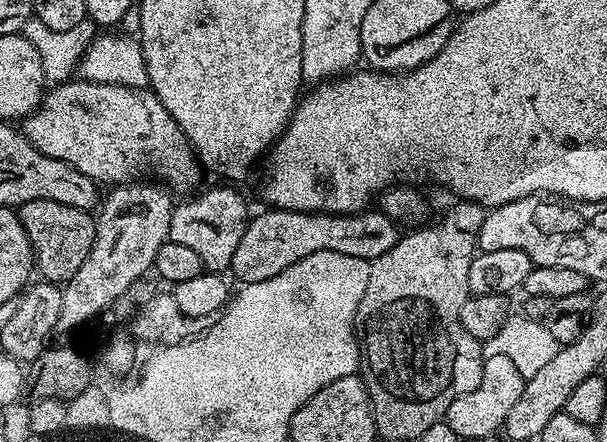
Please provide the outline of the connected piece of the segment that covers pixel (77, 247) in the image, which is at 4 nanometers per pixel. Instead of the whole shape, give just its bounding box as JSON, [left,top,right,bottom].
[18,200,95,285]

